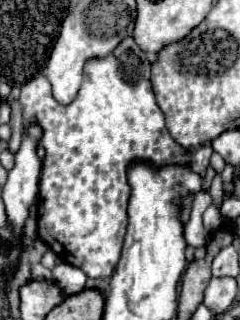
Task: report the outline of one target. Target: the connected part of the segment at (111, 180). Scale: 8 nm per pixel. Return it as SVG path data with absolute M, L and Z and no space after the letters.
M129 36L105 58L91 58L83 70L83 84L77 98L69 106L61 106L51 96L51 84L45 76L37 76L21 88L23 122L39 122L43 128L41 146L47 150L37 198L37 236L65 262L81 268L89 278L111 276L123 246L127 226L127 200L131 188L127 184L127 164L131 160L147 160L153 164L187 164L189 150L179 146L167 126L151 88L151 62L147 54Z

